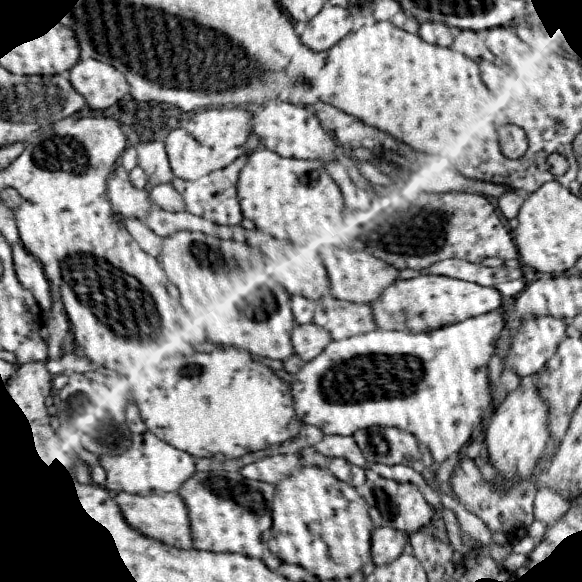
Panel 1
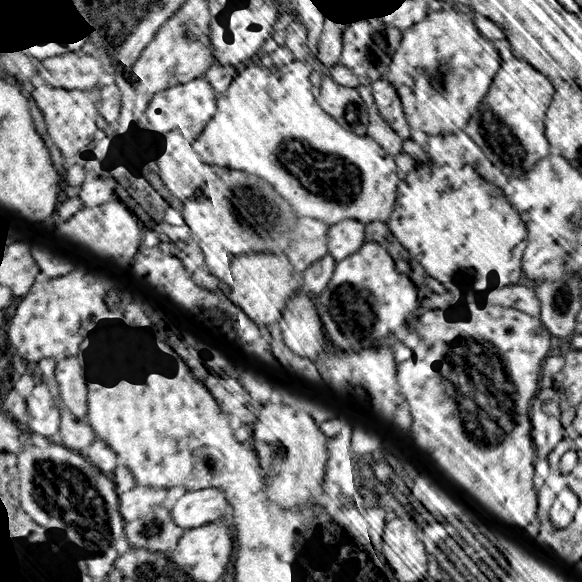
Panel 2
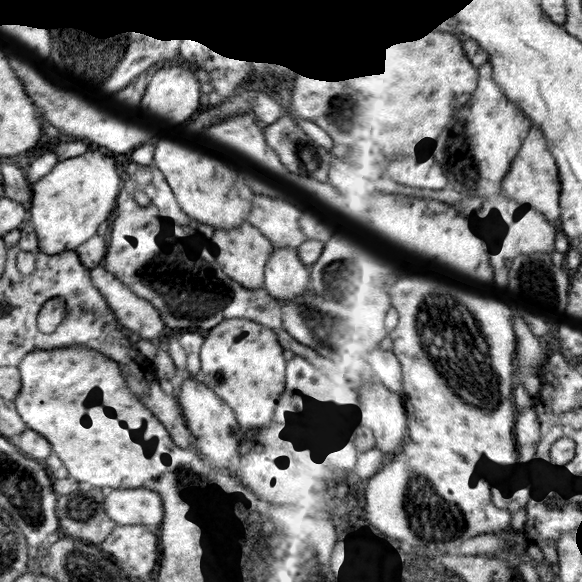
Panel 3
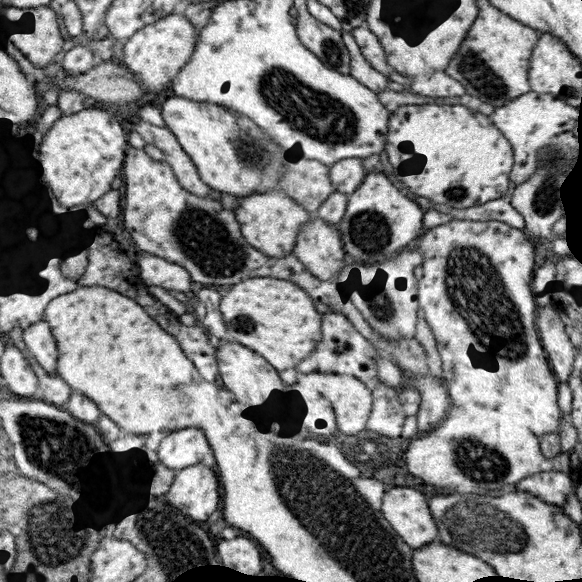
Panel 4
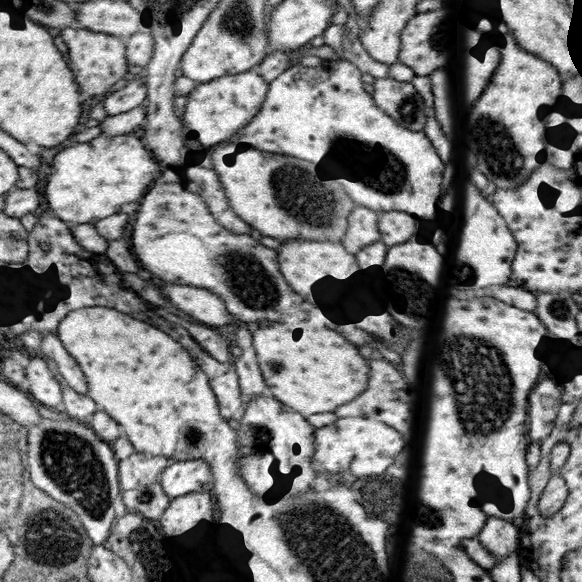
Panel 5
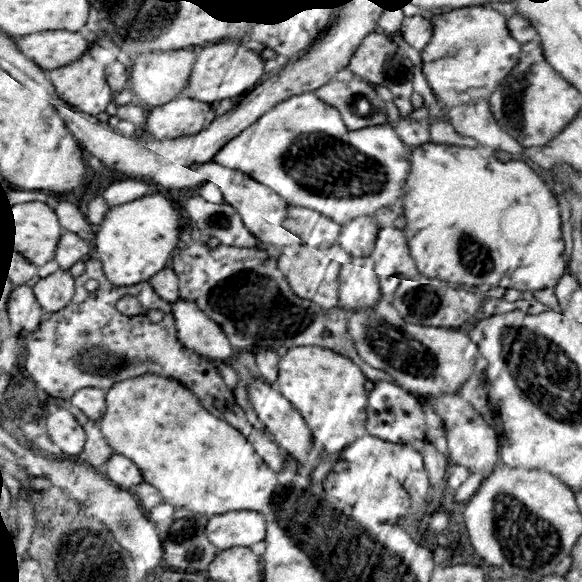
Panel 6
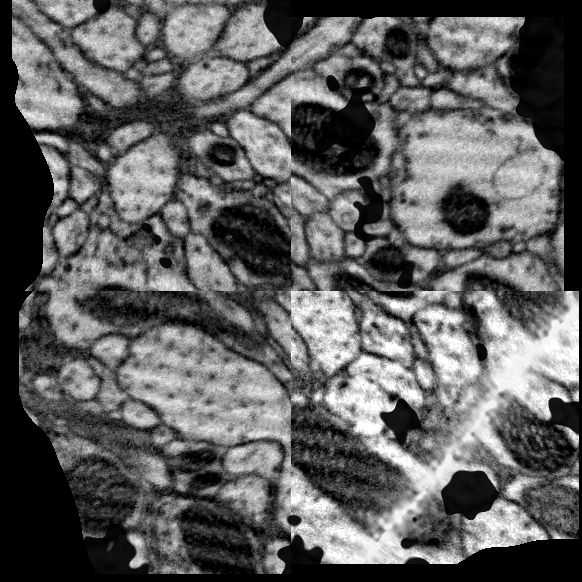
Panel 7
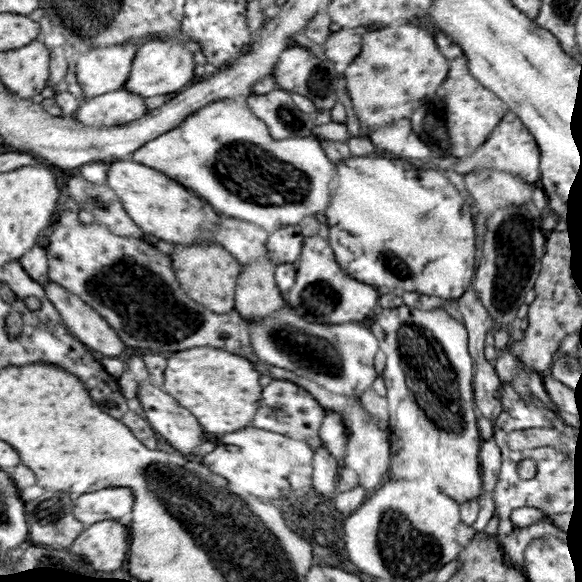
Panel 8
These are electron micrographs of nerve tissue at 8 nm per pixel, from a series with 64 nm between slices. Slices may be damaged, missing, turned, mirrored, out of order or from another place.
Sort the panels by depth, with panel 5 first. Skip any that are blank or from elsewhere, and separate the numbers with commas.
5, 2, 4, 1, 3, 8, 6, 7

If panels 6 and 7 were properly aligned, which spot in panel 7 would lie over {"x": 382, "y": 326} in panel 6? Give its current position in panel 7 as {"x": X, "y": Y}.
{"x": 357, "y": 288}

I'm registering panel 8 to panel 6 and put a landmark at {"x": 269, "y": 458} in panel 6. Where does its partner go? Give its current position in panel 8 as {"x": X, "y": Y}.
{"x": 144, "y": 441}

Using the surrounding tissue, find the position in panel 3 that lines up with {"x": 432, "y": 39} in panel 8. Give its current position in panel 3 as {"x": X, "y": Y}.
{"x": 460, "y": 43}

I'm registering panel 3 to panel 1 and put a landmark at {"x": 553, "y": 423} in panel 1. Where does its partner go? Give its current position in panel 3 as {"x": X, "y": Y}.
{"x": 150, "y": 84}

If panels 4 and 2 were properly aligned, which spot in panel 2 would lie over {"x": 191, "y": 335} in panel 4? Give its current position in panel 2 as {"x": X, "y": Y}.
{"x": 223, "y": 390}

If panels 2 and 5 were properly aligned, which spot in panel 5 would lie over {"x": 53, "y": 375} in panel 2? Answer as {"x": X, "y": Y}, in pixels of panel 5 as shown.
{"x": 39, "y": 350}

